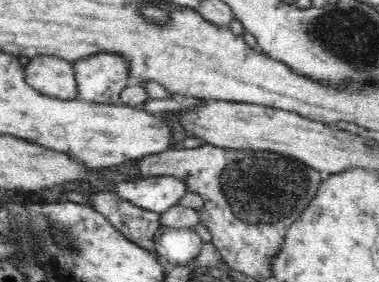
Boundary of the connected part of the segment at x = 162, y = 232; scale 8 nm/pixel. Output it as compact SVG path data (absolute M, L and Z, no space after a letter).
M160 225L154 238L157 254L167 266L190 265L200 254L202 244L194 228Z

